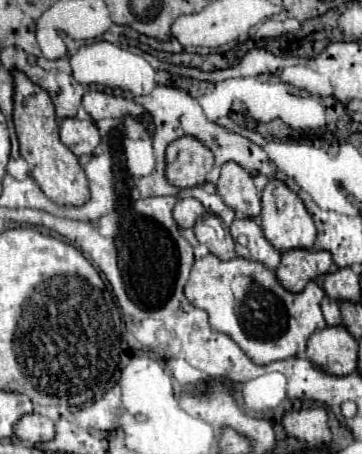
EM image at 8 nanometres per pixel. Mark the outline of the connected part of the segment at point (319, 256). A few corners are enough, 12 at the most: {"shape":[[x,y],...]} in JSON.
{"shape":[[330,252],[282,254],[276,278],[288,292],[330,272]]}

